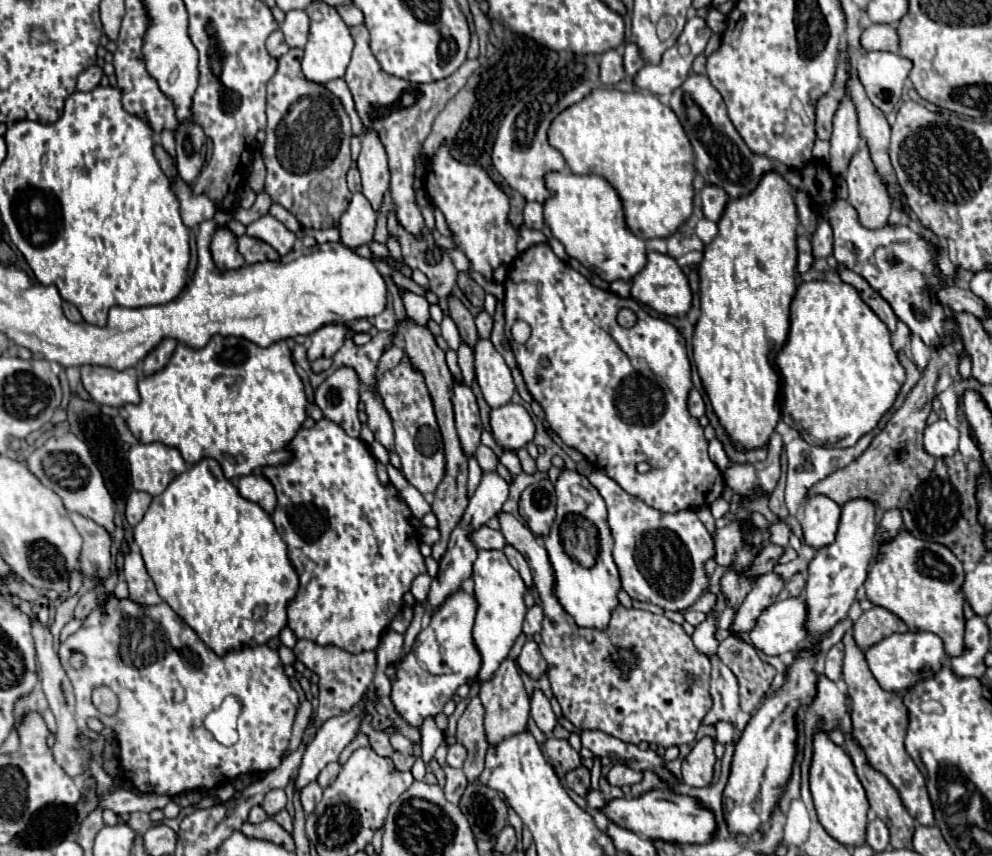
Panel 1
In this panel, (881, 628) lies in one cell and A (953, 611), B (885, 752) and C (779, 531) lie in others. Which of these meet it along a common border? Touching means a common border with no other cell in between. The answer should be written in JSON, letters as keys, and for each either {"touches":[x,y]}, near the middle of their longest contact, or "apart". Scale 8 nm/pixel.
{"A":{"touches":[894,614]},"B":{"touches":[856,641]},"C":"apart"}

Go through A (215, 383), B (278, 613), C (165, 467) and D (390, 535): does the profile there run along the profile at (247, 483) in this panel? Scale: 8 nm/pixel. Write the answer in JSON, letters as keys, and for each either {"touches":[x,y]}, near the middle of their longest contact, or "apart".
{"A":{"touches":[247,474]},"B":{"touches":[250,500]},"C":"apart","D":{"touches":[273,487]}}

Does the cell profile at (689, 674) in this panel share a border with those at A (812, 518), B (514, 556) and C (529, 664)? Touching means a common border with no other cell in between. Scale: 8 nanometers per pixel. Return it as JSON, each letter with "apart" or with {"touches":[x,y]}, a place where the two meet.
{"A":"apart","B":{"touches":[524,558]},"C":{"touches":[543,657]}}

